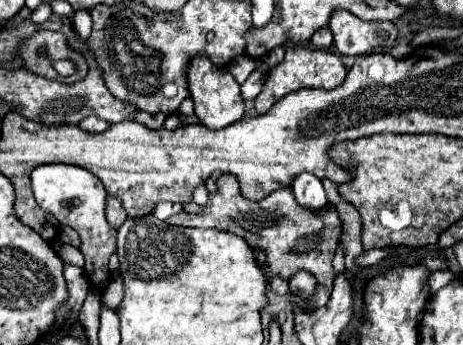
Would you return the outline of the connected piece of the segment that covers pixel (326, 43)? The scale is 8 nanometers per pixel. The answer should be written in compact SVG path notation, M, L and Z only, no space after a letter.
M322 27L312 35L310 41L312 41L314 47L330 47L332 45L332 33L330 33L330 29Z

